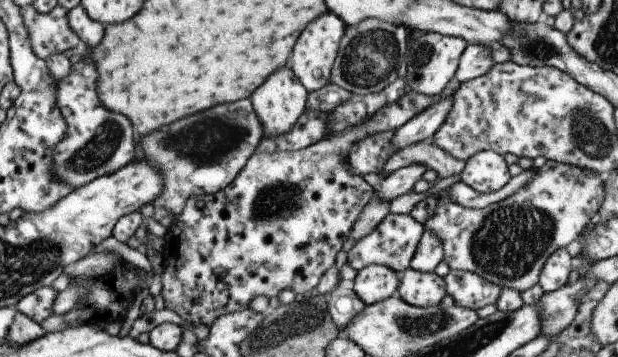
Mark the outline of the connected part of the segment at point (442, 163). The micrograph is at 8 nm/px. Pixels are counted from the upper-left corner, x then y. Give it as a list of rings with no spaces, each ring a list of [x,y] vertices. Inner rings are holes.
[[[423,140],[398,151],[393,151],[393,154],[386,158],[380,172],[377,173],[388,175],[398,168],[413,163],[419,163],[425,165],[426,168],[431,168],[436,172],[438,179],[448,178],[447,180],[450,182],[457,180],[457,176],[465,164],[464,161],[449,156],[449,154],[443,152],[443,149],[431,144],[429,140]]]

